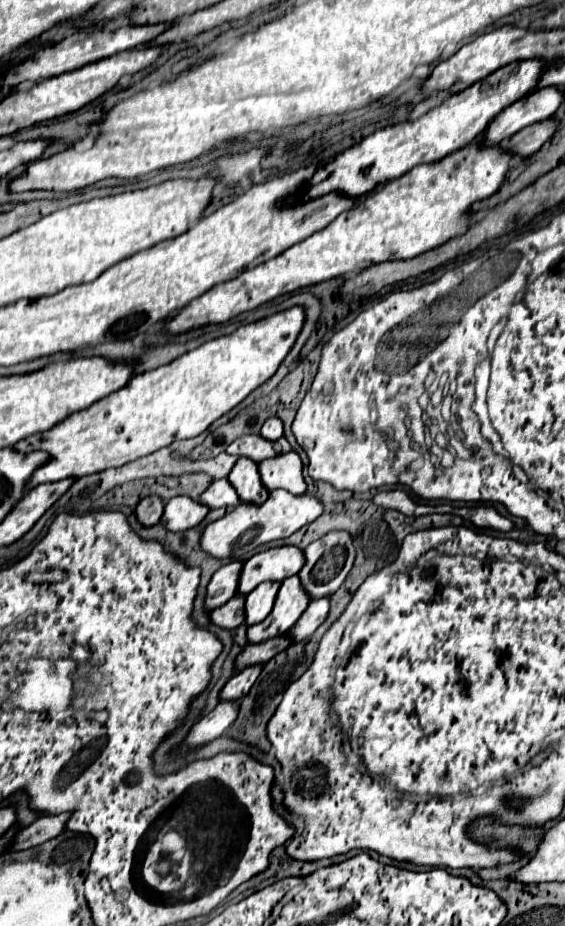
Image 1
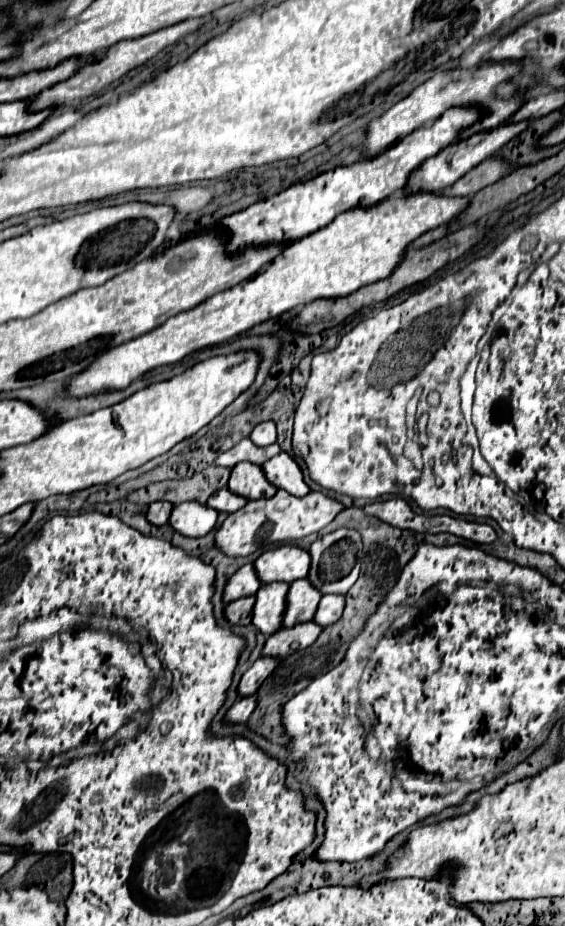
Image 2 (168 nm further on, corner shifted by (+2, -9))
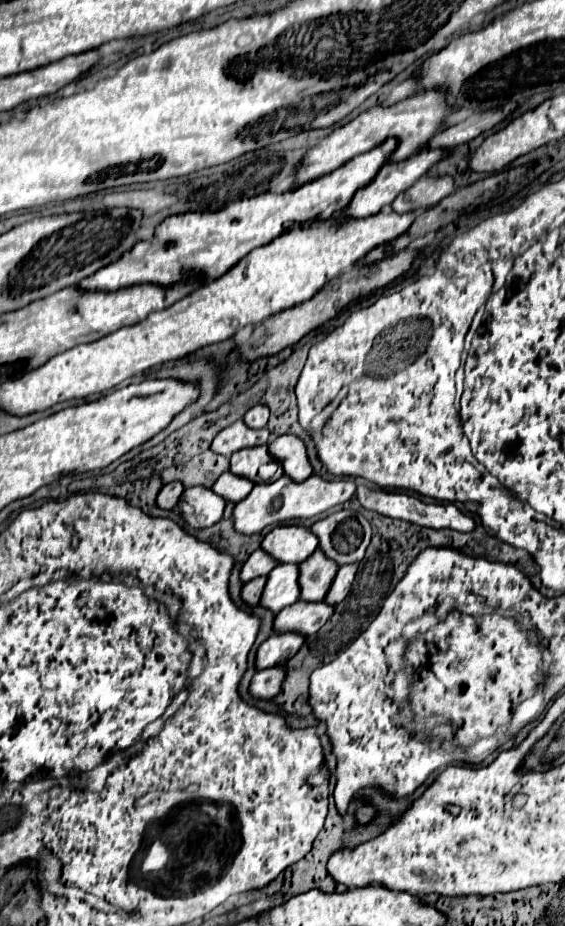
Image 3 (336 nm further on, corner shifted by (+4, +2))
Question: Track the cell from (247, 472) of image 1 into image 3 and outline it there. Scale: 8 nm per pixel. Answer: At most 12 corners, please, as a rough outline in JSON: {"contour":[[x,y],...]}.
{"contour":[[265,445],[231,457],[231,473],[261,483],[257,469],[273,461]]}

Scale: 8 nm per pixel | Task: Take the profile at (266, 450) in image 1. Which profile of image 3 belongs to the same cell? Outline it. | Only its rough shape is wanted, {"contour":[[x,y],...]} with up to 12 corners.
{"contour":[[243,421],[223,429],[211,451],[231,457],[245,447],[269,443],[269,429]]}

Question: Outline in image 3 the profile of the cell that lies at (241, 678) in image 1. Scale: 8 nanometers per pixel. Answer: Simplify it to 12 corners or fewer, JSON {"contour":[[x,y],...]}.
{"contour":[[299,633],[271,635],[259,645],[255,669],[283,665],[301,647]]}

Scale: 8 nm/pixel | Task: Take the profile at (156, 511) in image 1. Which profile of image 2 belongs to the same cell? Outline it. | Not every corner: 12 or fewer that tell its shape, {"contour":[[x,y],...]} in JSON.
{"contour":[[153,502],[147,520],[155,526],[167,524],[171,502]]}

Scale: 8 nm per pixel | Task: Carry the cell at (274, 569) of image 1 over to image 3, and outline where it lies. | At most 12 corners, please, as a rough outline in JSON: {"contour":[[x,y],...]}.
{"contour":[[277,527],[261,549],[279,563],[303,563],[317,537],[305,527]]}

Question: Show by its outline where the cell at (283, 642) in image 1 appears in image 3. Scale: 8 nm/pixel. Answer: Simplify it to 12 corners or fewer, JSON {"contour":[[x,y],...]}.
{"contour":[[297,601],[275,615],[273,633],[317,633],[327,603]]}

